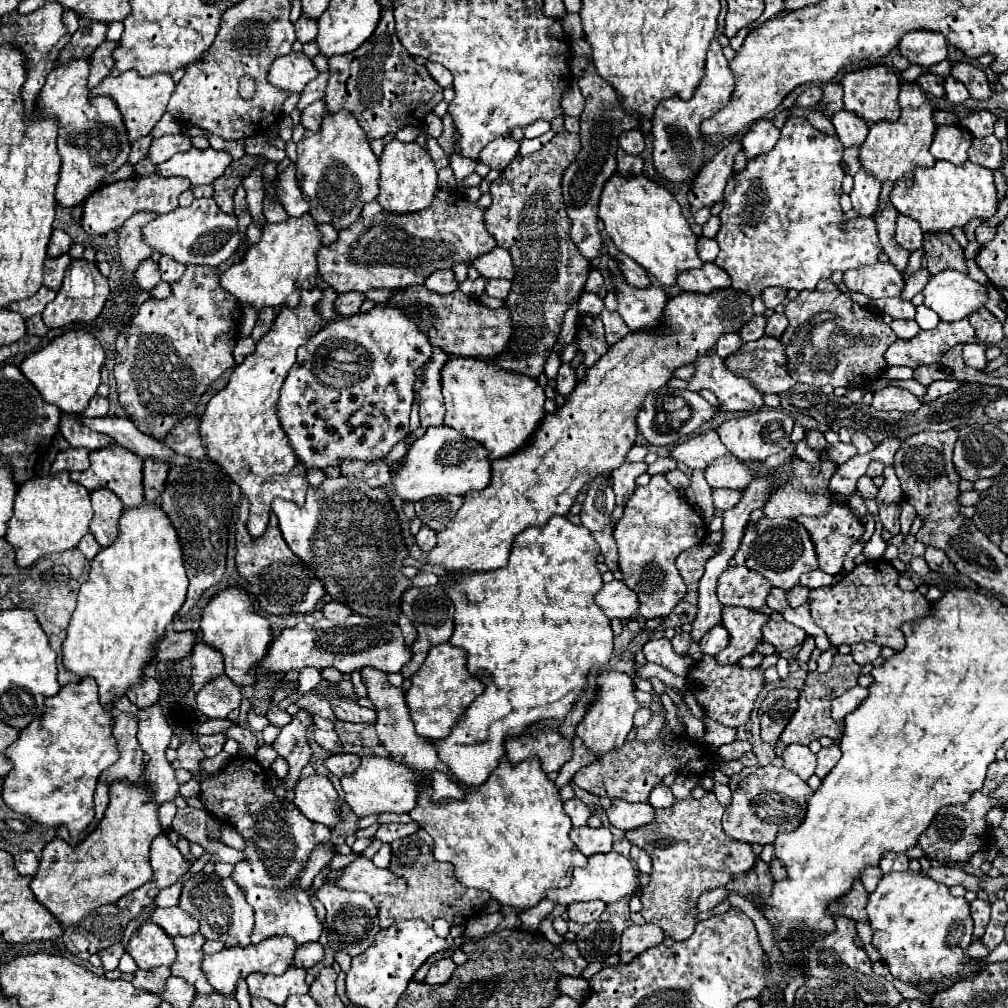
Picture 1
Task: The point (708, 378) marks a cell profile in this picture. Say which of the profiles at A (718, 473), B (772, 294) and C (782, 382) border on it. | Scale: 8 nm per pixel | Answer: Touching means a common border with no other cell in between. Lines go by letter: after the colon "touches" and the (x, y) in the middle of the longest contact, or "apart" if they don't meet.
A: apart
B: apart
C: touches (742, 377)

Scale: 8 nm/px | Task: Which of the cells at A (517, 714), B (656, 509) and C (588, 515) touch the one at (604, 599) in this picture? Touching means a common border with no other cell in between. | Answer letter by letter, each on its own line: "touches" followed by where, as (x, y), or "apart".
A: touches (599, 606)
B: touches (634, 594)
C: apart

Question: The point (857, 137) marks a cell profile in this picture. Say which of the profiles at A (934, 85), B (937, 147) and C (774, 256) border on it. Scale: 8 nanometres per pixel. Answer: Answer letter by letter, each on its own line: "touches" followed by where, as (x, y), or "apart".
A: apart
B: apart
C: touches (839, 141)

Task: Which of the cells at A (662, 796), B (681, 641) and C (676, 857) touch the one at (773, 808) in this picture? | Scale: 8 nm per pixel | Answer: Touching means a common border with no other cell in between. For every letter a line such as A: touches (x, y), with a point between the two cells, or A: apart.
A: apart
B: apart
C: touches (729, 835)

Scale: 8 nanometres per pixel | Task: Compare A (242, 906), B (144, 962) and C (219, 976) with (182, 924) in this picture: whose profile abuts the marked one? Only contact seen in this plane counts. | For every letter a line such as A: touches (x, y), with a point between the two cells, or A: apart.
A: touches (190, 914)
B: touches (161, 928)
C: apart

